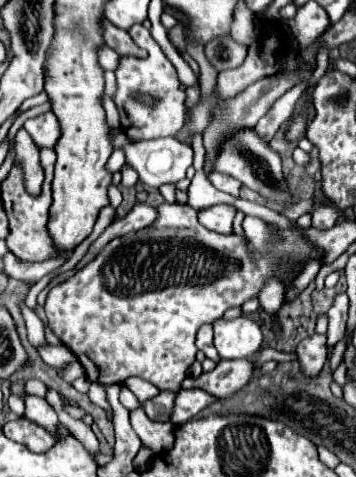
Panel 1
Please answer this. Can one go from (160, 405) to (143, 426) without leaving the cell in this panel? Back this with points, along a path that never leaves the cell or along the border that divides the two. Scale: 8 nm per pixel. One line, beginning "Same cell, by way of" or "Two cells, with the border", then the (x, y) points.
Two cells, with the border (142, 406), (144, 412), (146, 412), (146, 414), (153, 421), (169, 421)

